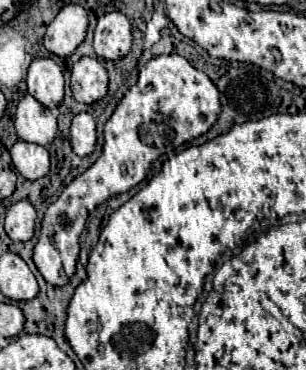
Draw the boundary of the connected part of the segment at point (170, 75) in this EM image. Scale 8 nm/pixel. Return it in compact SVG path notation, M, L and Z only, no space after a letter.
M160 55L140 69L138 83L128 89L120 105L104 127L104 149L98 161L78 175L62 195L48 207L42 219L42 233L34 247L34 263L46 283L66 285L76 273L80 255L80 235L88 213L114 195L126 193L146 179L152 163L200 135L204 135L220 115L220 93L210 77L194 69L182 55Z

